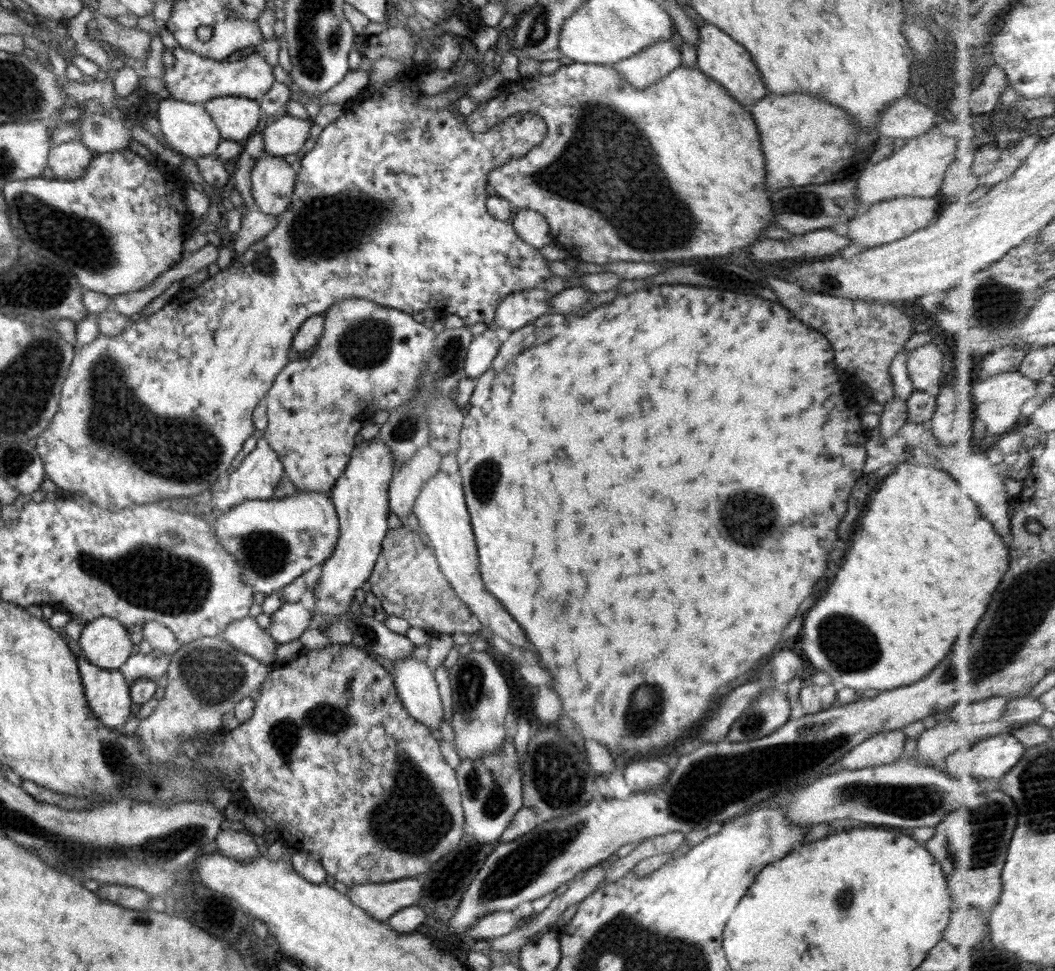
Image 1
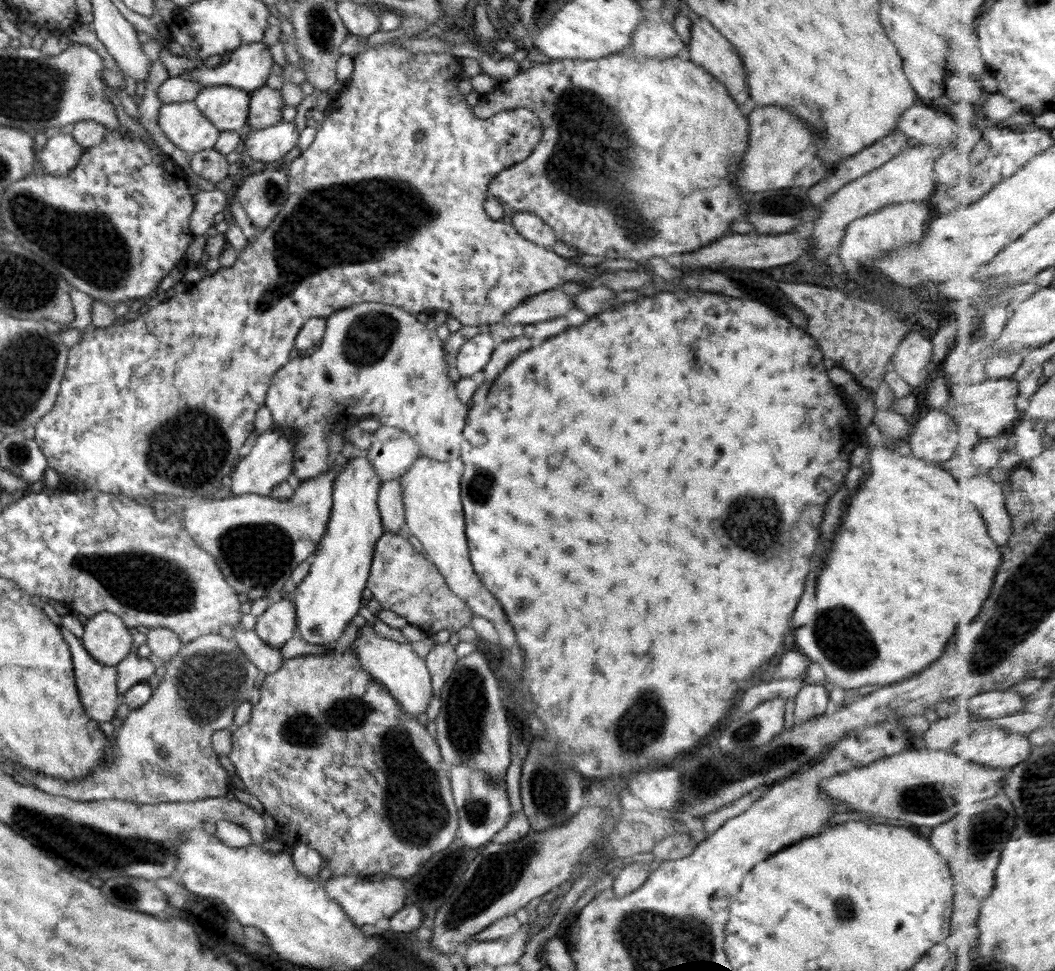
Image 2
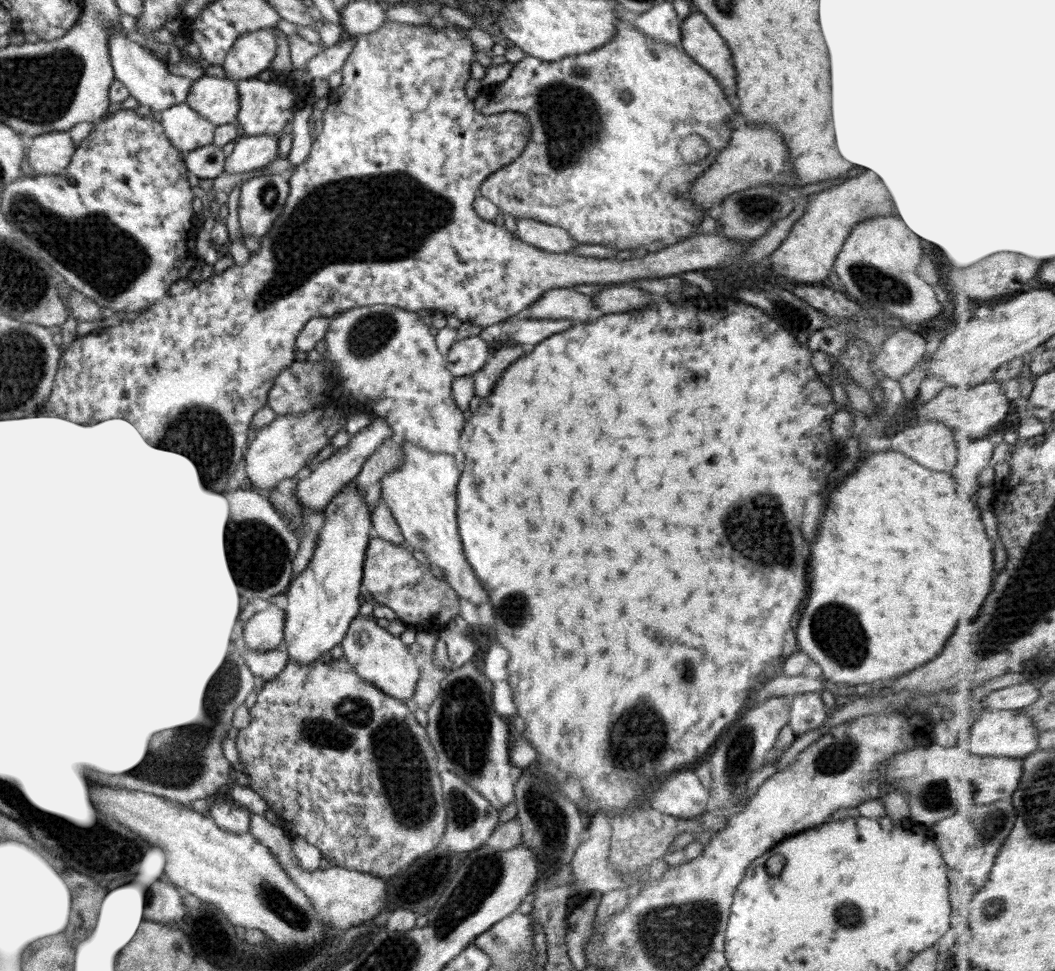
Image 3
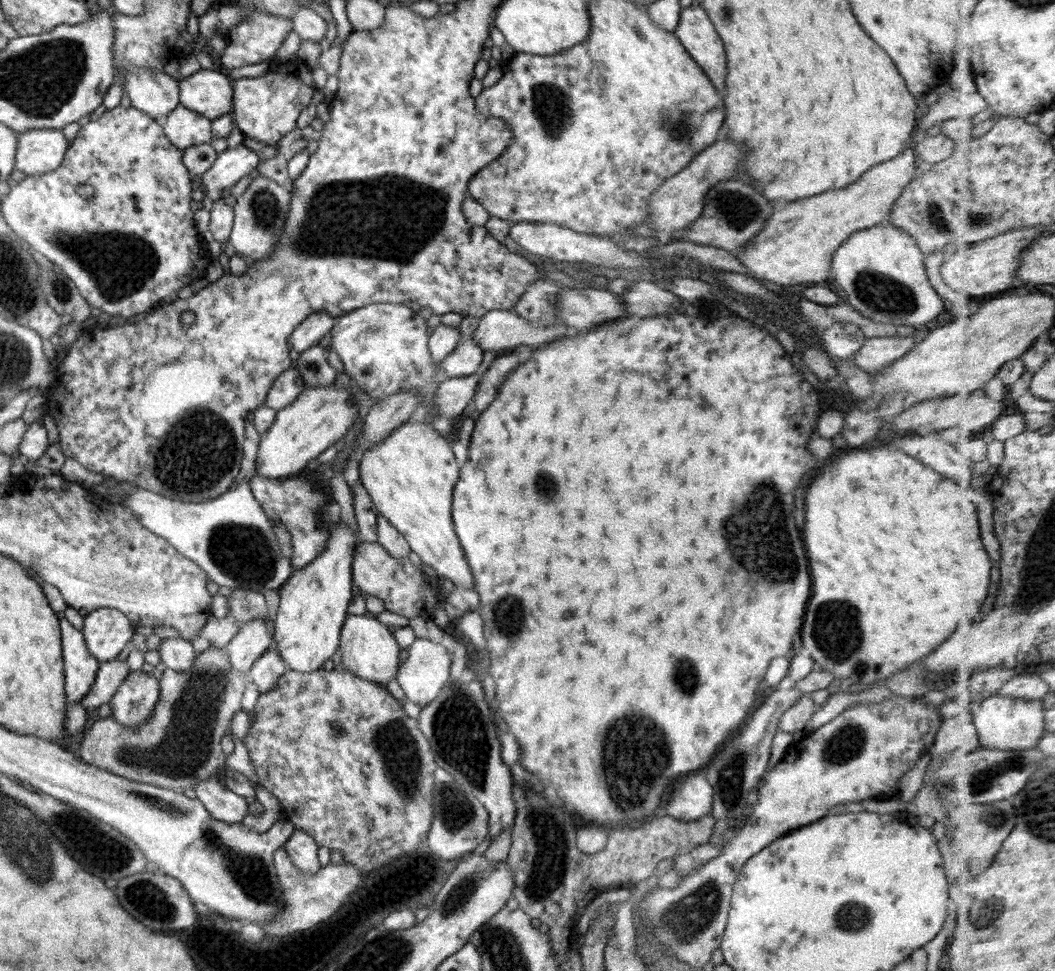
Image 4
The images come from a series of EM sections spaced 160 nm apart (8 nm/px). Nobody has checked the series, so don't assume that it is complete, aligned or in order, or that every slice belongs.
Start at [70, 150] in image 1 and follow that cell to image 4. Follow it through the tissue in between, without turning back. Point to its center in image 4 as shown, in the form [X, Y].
[38, 152]

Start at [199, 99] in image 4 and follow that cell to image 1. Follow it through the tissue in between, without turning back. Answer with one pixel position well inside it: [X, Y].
[236, 117]

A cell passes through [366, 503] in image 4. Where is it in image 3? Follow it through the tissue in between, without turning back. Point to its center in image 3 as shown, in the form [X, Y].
[386, 459]

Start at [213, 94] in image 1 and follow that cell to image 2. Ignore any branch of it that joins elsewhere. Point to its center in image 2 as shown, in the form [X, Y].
[251, 63]

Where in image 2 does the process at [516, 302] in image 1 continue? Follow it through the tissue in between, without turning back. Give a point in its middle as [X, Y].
[552, 304]

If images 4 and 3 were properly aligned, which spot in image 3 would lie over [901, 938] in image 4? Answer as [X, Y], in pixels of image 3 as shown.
[901, 938]

